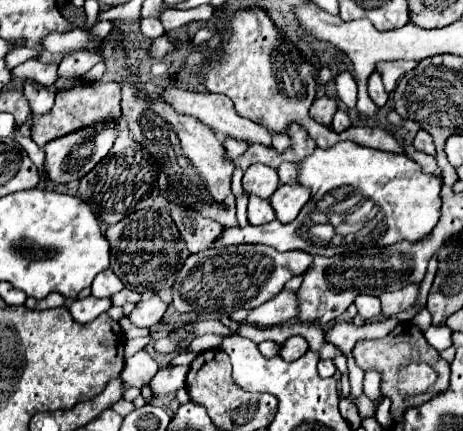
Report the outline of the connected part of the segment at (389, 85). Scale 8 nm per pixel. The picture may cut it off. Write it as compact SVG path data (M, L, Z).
M395 60L395 62L383 62L383 64L377 64L377 72L381 72L383 76L383 86L387 92L393 92L397 80L413 70L417 66L417 62L411 62L411 60Z

